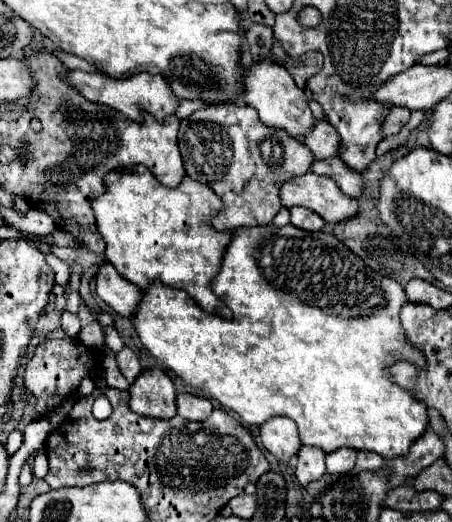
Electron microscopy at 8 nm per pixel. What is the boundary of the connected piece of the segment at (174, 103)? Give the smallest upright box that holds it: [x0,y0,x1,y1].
[68,70,180,120]

